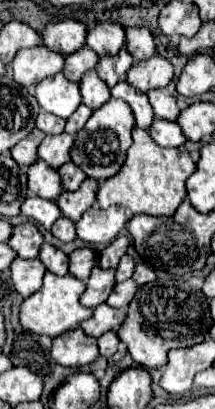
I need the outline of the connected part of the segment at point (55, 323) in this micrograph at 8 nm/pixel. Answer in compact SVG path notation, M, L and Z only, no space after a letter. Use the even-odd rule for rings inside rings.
M46 272L44 286L22 302L20 324L24 326L24 330L32 330L34 334L46 334L50 338L56 338L68 330L76 328L82 320L88 320L92 316L92 310L88 310L80 304L80 296L84 294L84 290L86 290L86 282L80 282L78 278L74 278L70 274L56 276L52 272Z

